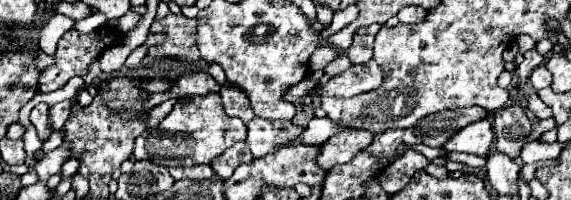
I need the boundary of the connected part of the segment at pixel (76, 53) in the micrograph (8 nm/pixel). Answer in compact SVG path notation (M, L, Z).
M105 25L89 35L79 35L77 31L67 31L57 43L55 63L47 67L39 77L39 91L49 93L61 89L73 75L85 75L87 65L101 51L117 43L117 29Z

